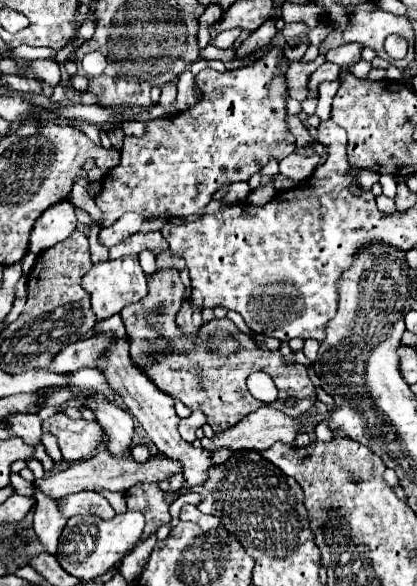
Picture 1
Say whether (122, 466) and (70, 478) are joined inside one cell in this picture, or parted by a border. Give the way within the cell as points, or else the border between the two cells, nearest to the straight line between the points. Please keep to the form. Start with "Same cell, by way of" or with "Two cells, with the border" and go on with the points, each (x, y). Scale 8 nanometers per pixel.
Same cell, by way of (95, 475)

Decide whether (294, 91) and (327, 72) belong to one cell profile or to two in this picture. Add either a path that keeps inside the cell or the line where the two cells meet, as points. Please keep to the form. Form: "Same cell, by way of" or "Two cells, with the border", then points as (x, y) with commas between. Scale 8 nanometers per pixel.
Two cells, with the border (303, 103), (305, 103), (306, 98), (308, 98), (309, 96), (309, 77), (317, 69), (319, 69), (319, 67), (323, 65), (323, 63), (327, 62)

